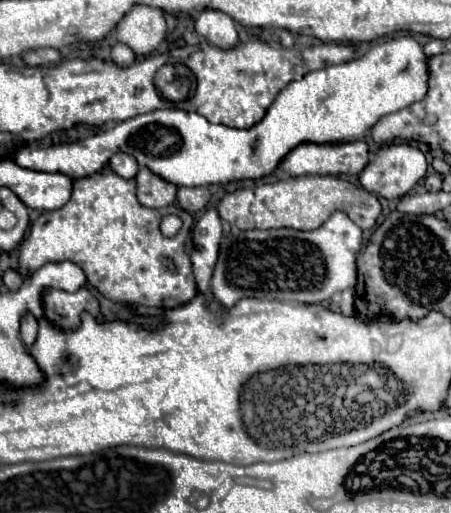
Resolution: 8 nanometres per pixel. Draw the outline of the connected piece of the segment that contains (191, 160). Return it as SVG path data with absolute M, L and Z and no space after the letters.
M396 36L388 38L374 48L370 48L364 56L338 64L338 66L326 66L322 70L308 72L302 80L290 82L272 102L272 106L266 110L266 116L254 124L252 128L230 128L224 124L212 124L198 112L186 112L180 108L170 110L154 110L148 114L134 116L130 120L118 122L112 130L94 134L90 138L84 138L74 144L60 144L50 148L36 148L24 146L16 154L16 164L30 170L40 172L62 172L70 178L84 178L100 172L110 156L114 156L118 150L124 154L130 154L138 160L138 164L150 168L156 176L162 180L168 180L176 186L210 186L210 184L228 184L238 180L258 180L270 176L288 152L300 144L342 144L342 142L354 142L360 140L366 130L370 130L382 116L398 112L402 108L408 108L410 104L422 100L428 90L428 70L426 70L426 54L422 46L414 40L414 36Z

